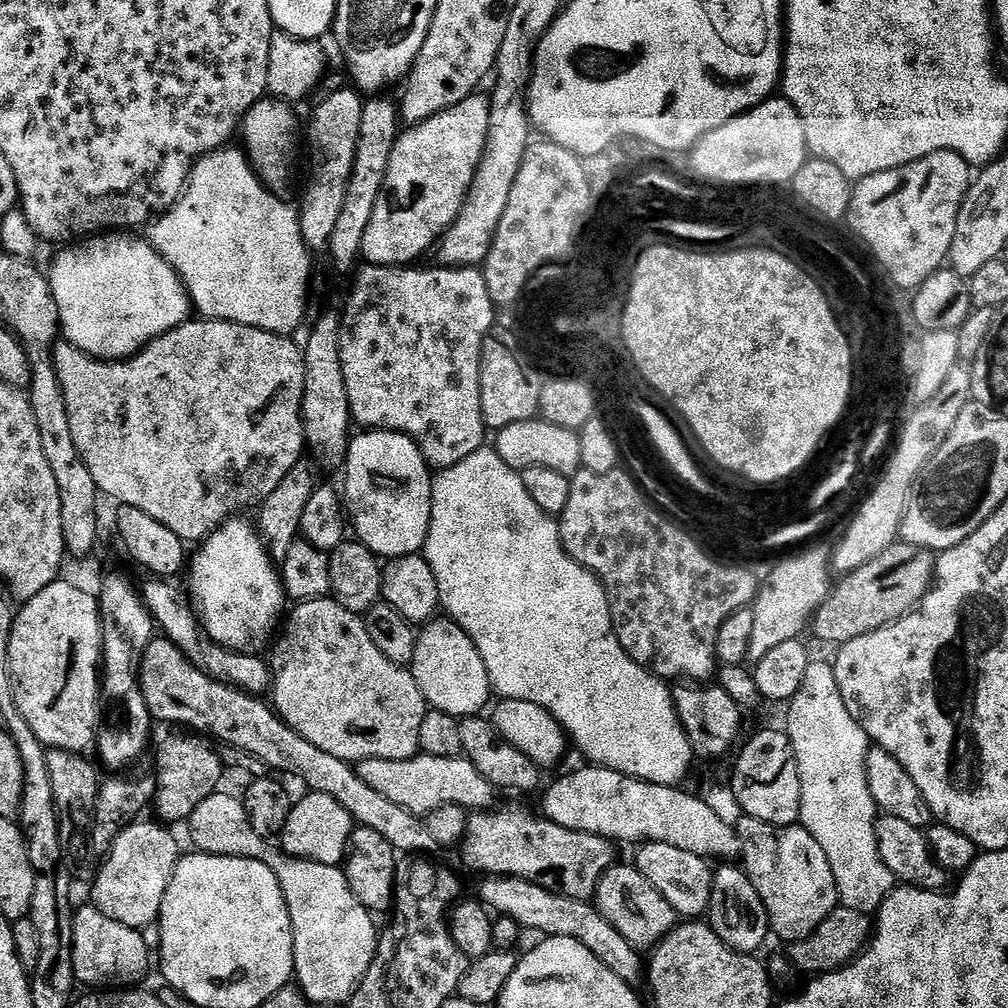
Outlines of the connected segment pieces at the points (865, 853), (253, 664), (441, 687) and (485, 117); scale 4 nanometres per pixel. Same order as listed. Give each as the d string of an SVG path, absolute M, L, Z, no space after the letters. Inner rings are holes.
M819 658L813 659L806 670L806 679L802 682L802 690L794 694L787 705L788 725L786 731L794 746L796 761L800 767L802 782L802 802L800 803L799 823L826 850L826 858L834 870L834 882L840 895L840 904L850 910L875 913L887 899L894 888L892 871L886 867L880 857L876 828L878 809L868 785L868 759L870 741L862 730L862 726L846 710L846 702L842 702L842 694L838 690L836 670Z
M160 578L149 579L148 589L143 589L144 603L152 612L152 619L156 621L156 627L161 633L165 632L167 639L177 644L184 651L185 658L195 666L197 672L205 672L210 678L214 678L223 684L229 684L232 688L249 693L257 698L263 697L264 691L271 689L274 684L272 669L267 659L259 660L256 656L247 656L244 650L225 648L208 637L204 631L193 605L180 597L176 588L171 588L171 583Z
M451 618L433 619L419 629L416 649L410 665L412 677L418 682L422 694L435 711L445 712L457 718L467 718L485 710L488 699L493 699L492 683L482 662L478 646Z
M480 95L467 96L458 106L421 119L399 133L384 189L362 238L361 253L368 264L411 265L458 218L468 199L490 130L492 102L487 95Z

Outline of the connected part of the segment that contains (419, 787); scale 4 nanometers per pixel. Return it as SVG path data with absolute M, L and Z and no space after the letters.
M417 754L408 760L387 760L386 758L370 758L361 760L355 770L366 782L366 786L378 790L390 802L395 802L416 816L427 818L434 810L447 804L458 804L465 810L488 810L493 807L494 789L467 758L434 758Z

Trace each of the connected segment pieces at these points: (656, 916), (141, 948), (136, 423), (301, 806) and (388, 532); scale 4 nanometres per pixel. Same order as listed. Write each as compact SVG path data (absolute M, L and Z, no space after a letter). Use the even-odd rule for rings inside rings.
M635 866L609 868L596 888L594 903L602 918L606 918L606 922L610 922L610 926L614 926L614 930L618 930L618 934L637 950L655 949L678 927L678 913L674 906L666 902L663 894Z
M87 906L75 913L72 921L74 934L74 970L81 985L89 984L92 990L128 990L140 986L148 976L148 967L154 964L154 956L148 953L143 931L122 926L114 918L106 918L94 906Z
M192 318L187 322L180 325L179 328L173 328L172 331L167 332L165 336L159 336L155 340L151 341L139 354L125 359L123 362L113 362L110 360L97 360L96 357L86 354L82 350L78 350L78 346L74 346L69 340L60 338L57 339L54 345L52 345L52 362L54 370L56 371L56 377L58 382L62 386L64 391L64 401L66 402L66 414L70 418L70 434L74 434L74 446L80 451L80 457L84 459L84 464L90 470L90 474L94 478L97 489L101 493L104 492L108 496L113 496L114 499L120 500L121 505L129 504L134 506L138 510L146 510L146 514L150 514L150 518L158 518L158 522L162 522L162 526L170 526L170 530L174 530L174 534L178 534L178 538L185 542L203 542L225 523L229 518L235 517L243 508L248 508L251 504L259 505L265 501L268 496L274 494L275 490L283 479L290 474L291 470L297 463L302 460L306 452L306 437L304 434L304 387L306 386L306 364L304 362L305 353L302 351L301 345L295 344L295 339L280 336L277 332L267 332L261 328L255 328L254 326L242 326L241 324L235 324L229 320L205 320L203 318Z
M309 791L308 796L299 797L293 807L290 818L282 833L282 847L289 856L299 856L305 860L313 860L319 864L345 863L350 852L354 833L354 817L338 798L330 798L330 794Z
M368 430L357 435L348 445L348 477L344 480L342 496L350 524L356 527L355 539L370 549L377 558L414 556L423 549L432 521L432 482L430 465L418 445L400 432Z

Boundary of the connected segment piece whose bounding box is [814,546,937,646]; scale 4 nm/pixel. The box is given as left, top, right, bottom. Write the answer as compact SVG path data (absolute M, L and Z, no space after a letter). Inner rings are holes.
M900 546L886 549L835 585L827 604L815 617L814 629L826 643L839 646L901 620L928 595L936 580L936 561L937 557L927 550L905 550Z

